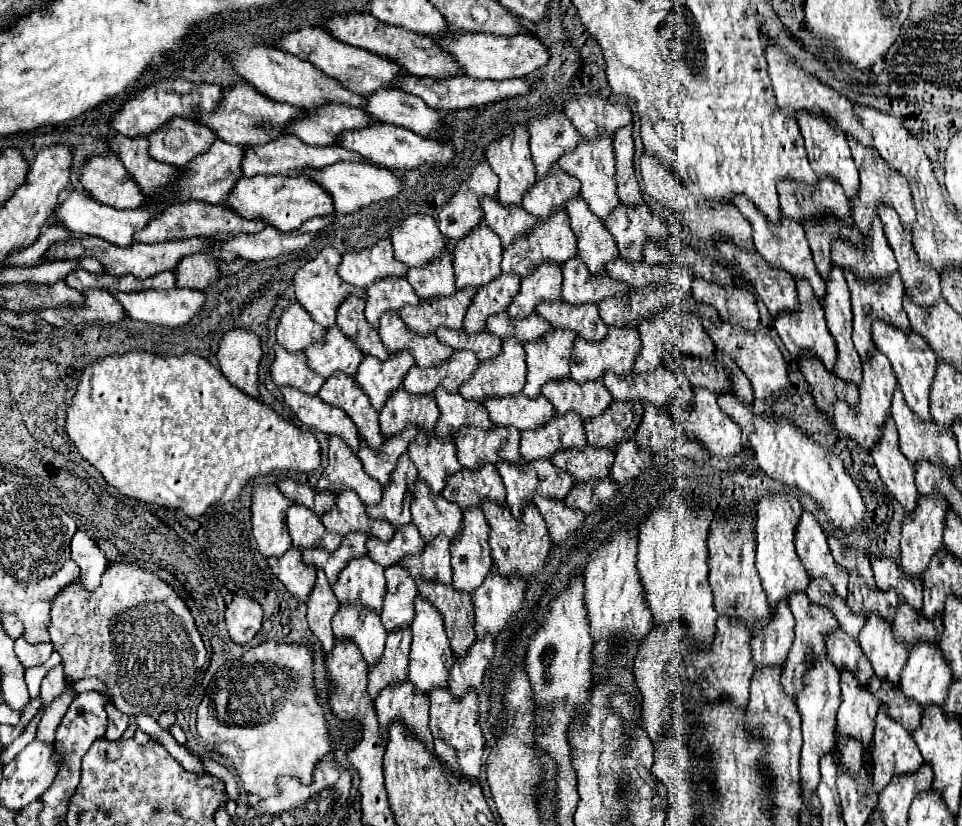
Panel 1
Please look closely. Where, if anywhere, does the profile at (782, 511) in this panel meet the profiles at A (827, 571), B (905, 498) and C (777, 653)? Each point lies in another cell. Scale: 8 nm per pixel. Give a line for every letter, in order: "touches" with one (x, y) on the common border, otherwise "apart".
A: touches (795, 549)
B: apart
C: touches (779, 602)

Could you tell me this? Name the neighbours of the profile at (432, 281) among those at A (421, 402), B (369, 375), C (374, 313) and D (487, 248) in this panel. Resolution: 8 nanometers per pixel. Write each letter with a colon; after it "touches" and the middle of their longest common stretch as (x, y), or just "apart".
A: apart
B: apart
C: touches (413, 289)
D: touches (453, 272)

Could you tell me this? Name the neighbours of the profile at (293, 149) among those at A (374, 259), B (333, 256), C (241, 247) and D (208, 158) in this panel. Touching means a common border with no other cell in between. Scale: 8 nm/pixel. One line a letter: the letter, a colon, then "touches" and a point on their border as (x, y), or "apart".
A: apart
B: apart
C: apart
D: touches (243, 161)

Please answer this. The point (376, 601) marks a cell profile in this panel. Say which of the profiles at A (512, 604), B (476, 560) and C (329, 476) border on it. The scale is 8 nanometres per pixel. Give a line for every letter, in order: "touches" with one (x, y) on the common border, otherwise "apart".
A: apart
B: apart
C: apart

